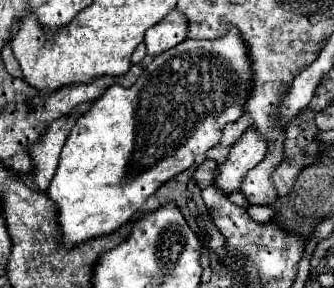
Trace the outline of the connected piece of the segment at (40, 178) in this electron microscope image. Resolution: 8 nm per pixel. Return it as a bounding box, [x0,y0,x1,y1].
[29,102,92,191]

